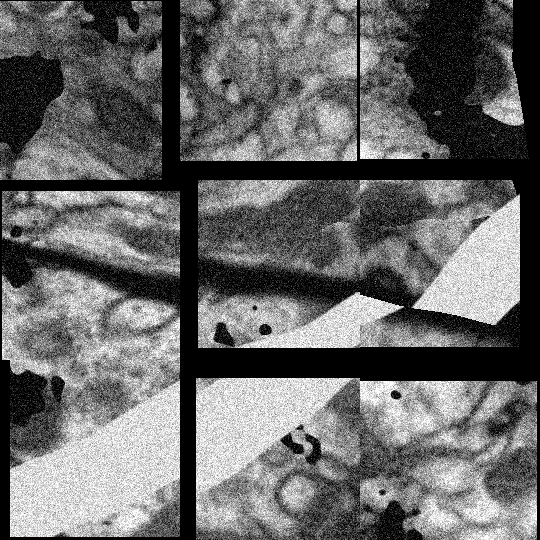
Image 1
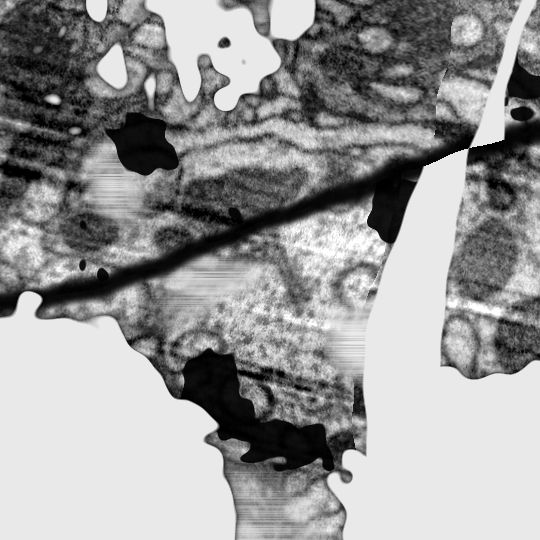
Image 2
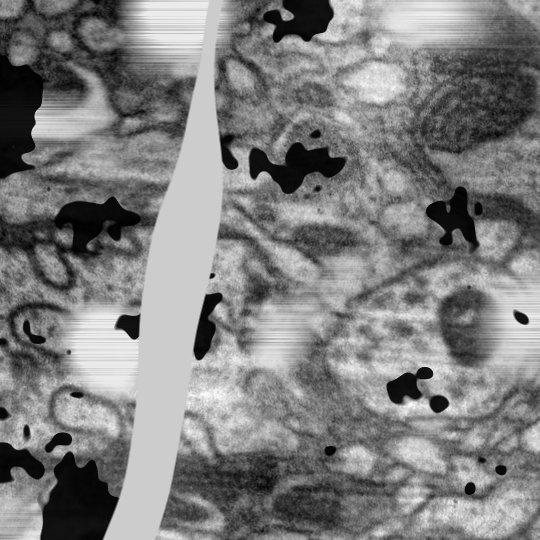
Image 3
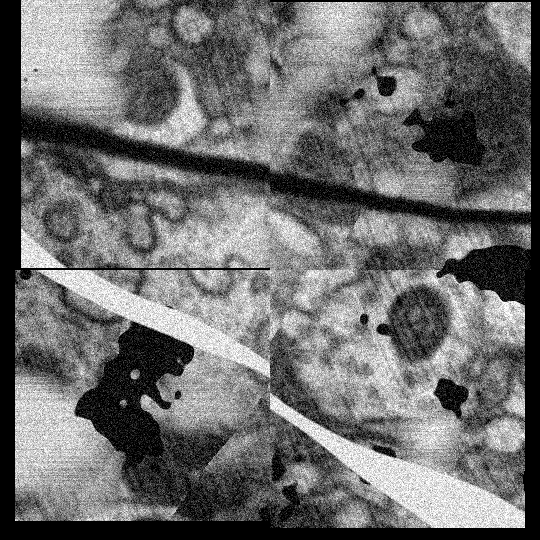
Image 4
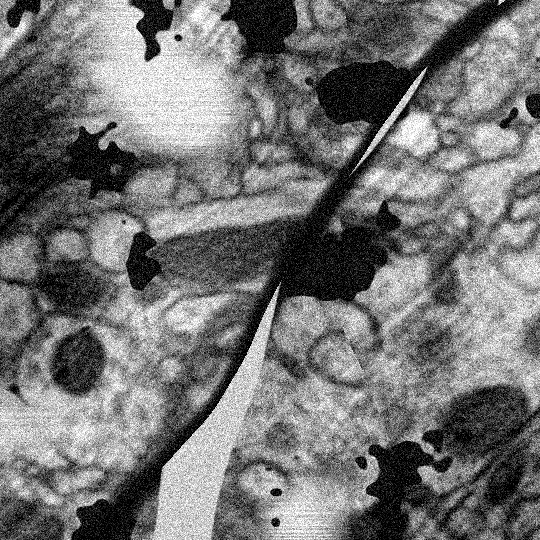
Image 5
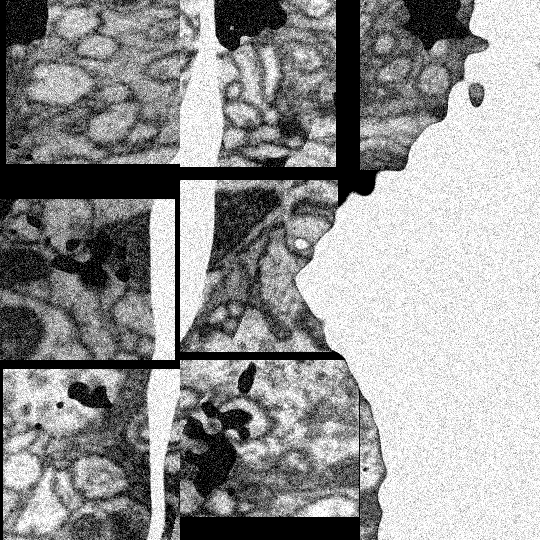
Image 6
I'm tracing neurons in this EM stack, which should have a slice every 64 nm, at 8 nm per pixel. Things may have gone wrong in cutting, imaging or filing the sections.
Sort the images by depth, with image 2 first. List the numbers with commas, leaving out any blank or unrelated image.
2, 6, 5, 1, 4, 3

